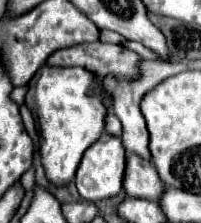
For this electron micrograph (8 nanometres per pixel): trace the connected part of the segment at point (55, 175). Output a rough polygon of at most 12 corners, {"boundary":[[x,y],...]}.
{"boundary":[[44,65],[26,105],[46,177],[76,175],[104,133],[96,75]]}

